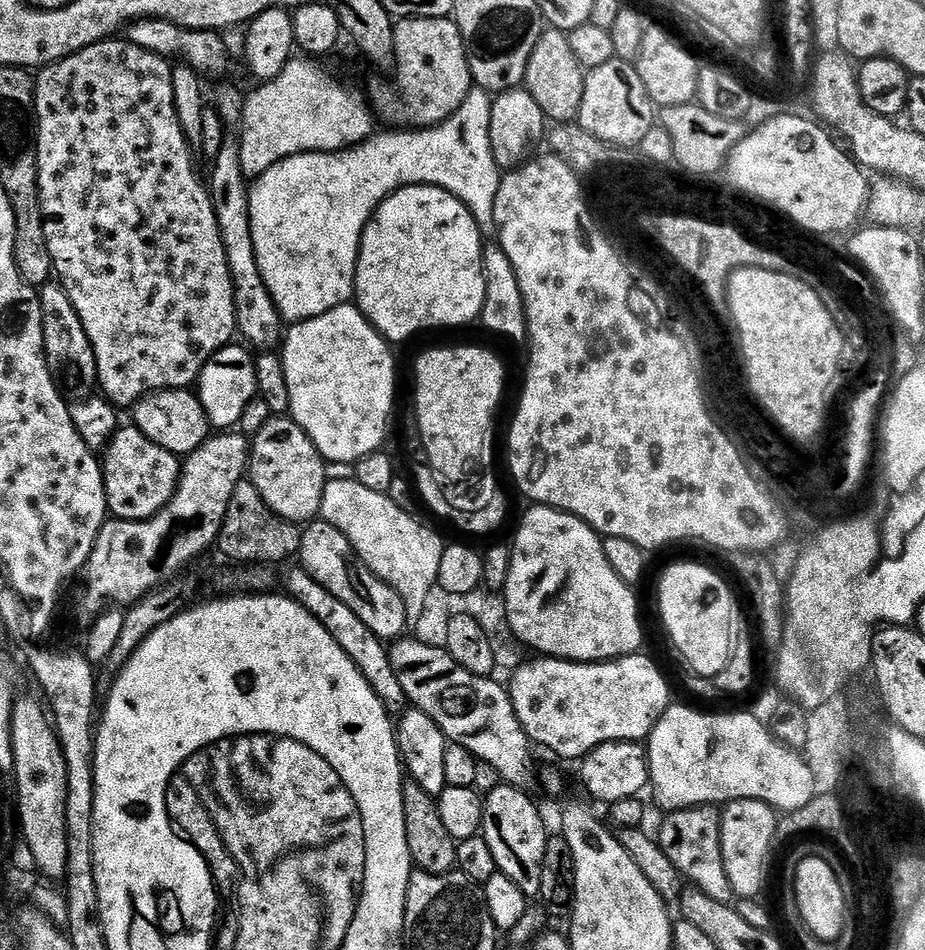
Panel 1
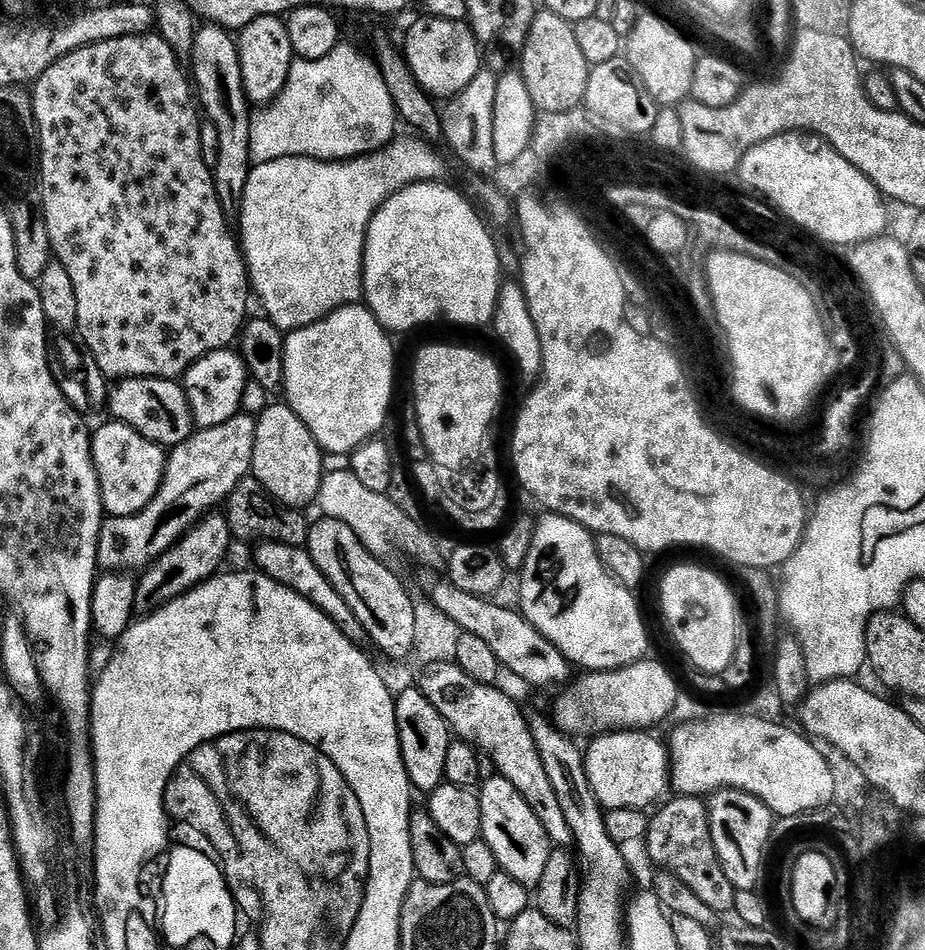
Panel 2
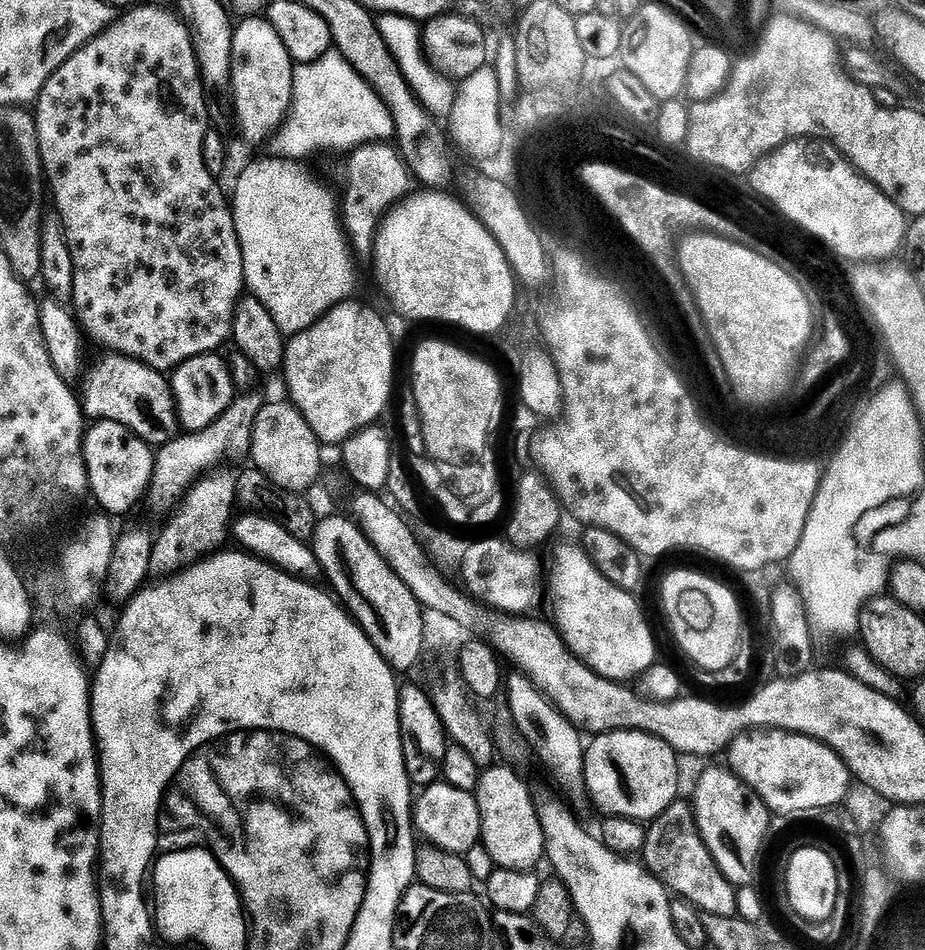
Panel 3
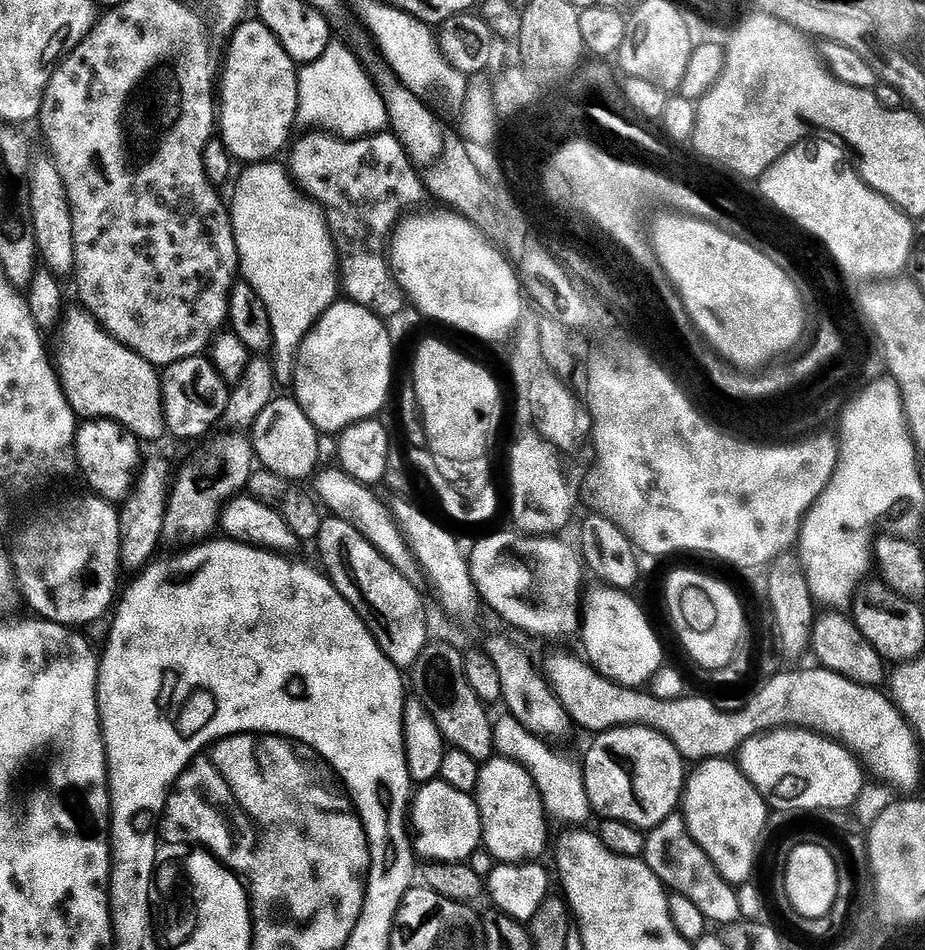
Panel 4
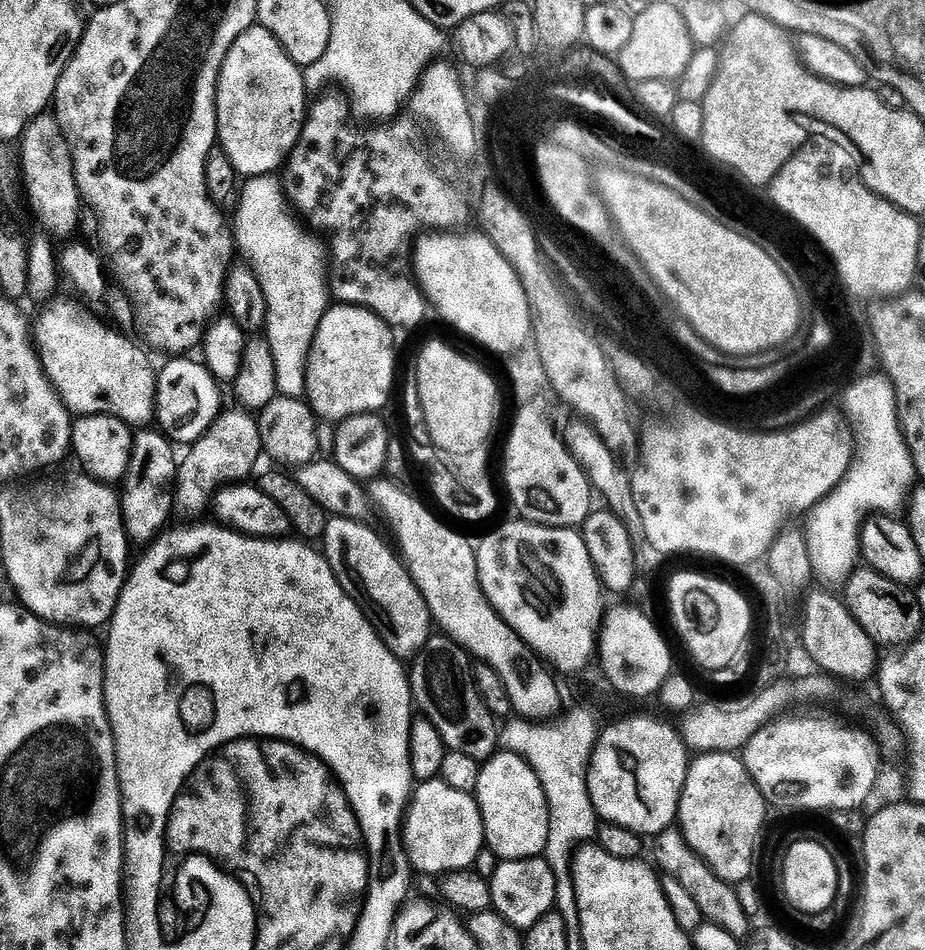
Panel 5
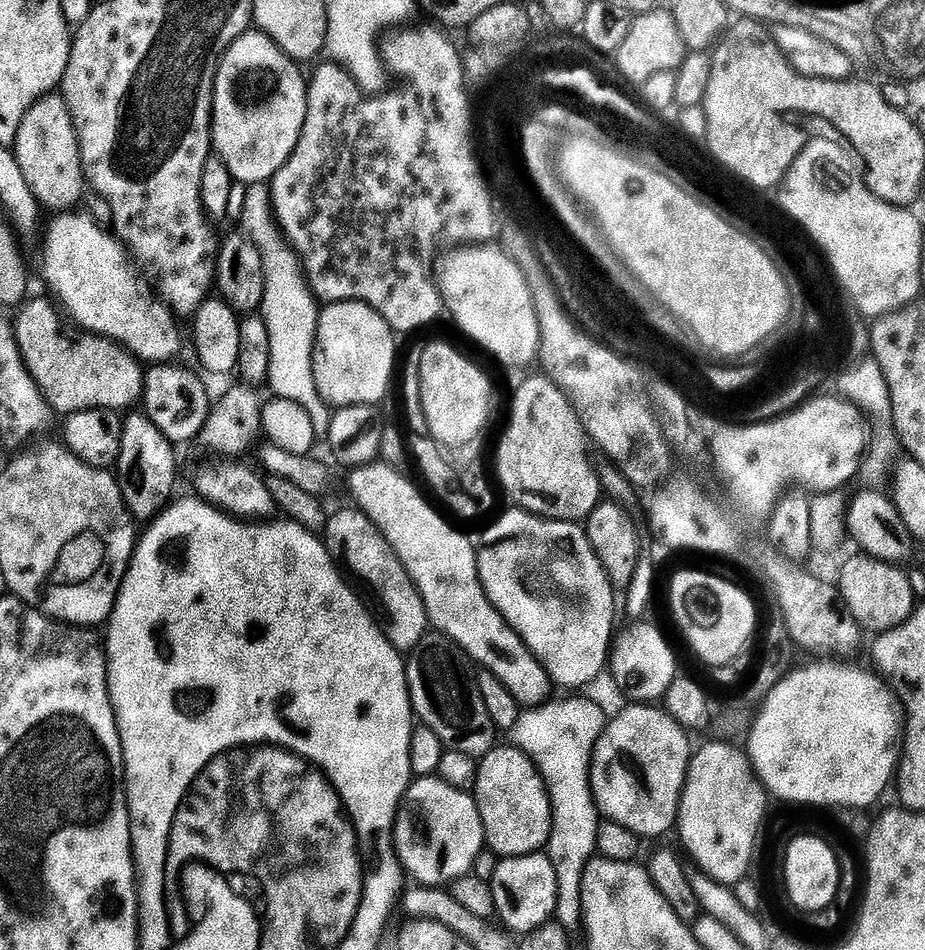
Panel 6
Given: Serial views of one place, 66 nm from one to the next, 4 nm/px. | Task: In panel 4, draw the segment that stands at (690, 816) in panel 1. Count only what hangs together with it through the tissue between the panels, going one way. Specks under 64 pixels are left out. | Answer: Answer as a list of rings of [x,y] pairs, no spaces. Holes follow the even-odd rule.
[[[683,814],[667,816],[659,826],[645,835],[642,859],[669,893],[690,898],[690,902],[694,902],[694,906],[698,906],[698,910],[702,910],[702,914],[713,925],[727,926],[741,919],[737,889],[726,878],[722,878],[706,850],[698,846]]]

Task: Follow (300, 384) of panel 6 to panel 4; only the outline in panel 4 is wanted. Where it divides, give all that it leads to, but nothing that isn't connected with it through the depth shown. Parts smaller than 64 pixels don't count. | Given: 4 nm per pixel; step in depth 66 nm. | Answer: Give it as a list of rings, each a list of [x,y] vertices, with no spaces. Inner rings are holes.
[[[261,162],[259,164],[247,165],[243,170],[244,173],[237,175],[234,180],[236,189],[232,192],[232,200],[230,196],[230,211],[232,214],[232,229],[234,230],[234,238],[236,239],[236,245],[238,246],[238,254],[240,255],[240,270],[239,275],[242,277],[243,283],[248,284],[254,290],[254,294],[258,294],[258,298],[262,298],[262,306],[266,306],[266,310],[270,314],[270,326],[272,327],[272,333],[275,336],[275,354],[274,354],[274,371],[277,381],[284,382],[284,380],[291,381],[294,376],[294,361],[296,358],[296,351],[300,348],[300,343],[306,338],[306,334],[312,329],[321,316],[324,315],[324,311],[327,308],[332,307],[337,303],[338,295],[342,288],[342,260],[338,255],[338,244],[334,239],[334,233],[329,227],[328,217],[321,205],[312,203],[311,197],[302,194],[299,187],[294,186],[294,180],[291,175],[286,171],[280,162]]]

